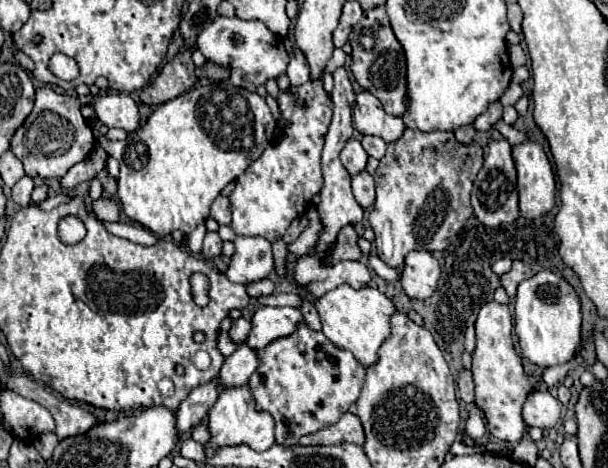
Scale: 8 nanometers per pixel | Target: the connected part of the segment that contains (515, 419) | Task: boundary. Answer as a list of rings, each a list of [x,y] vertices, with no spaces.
[[[487,302],[475,322],[476,346],[471,368],[475,380],[475,404],[485,414],[487,430],[491,436],[509,444],[519,442],[529,430],[523,420],[523,404],[539,388],[539,380],[525,370],[523,358],[515,352],[512,332],[513,318],[509,308],[505,304]]]

